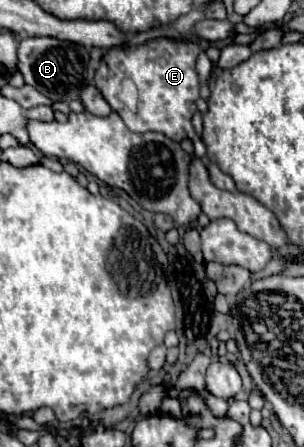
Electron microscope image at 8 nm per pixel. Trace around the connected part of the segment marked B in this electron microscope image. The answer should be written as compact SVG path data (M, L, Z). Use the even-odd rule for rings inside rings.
M24 38L18 48L18 70L24 82L40 90L54 102L70 102L80 98L80 92L94 80L90 54L84 46L62 42L58 38Z

